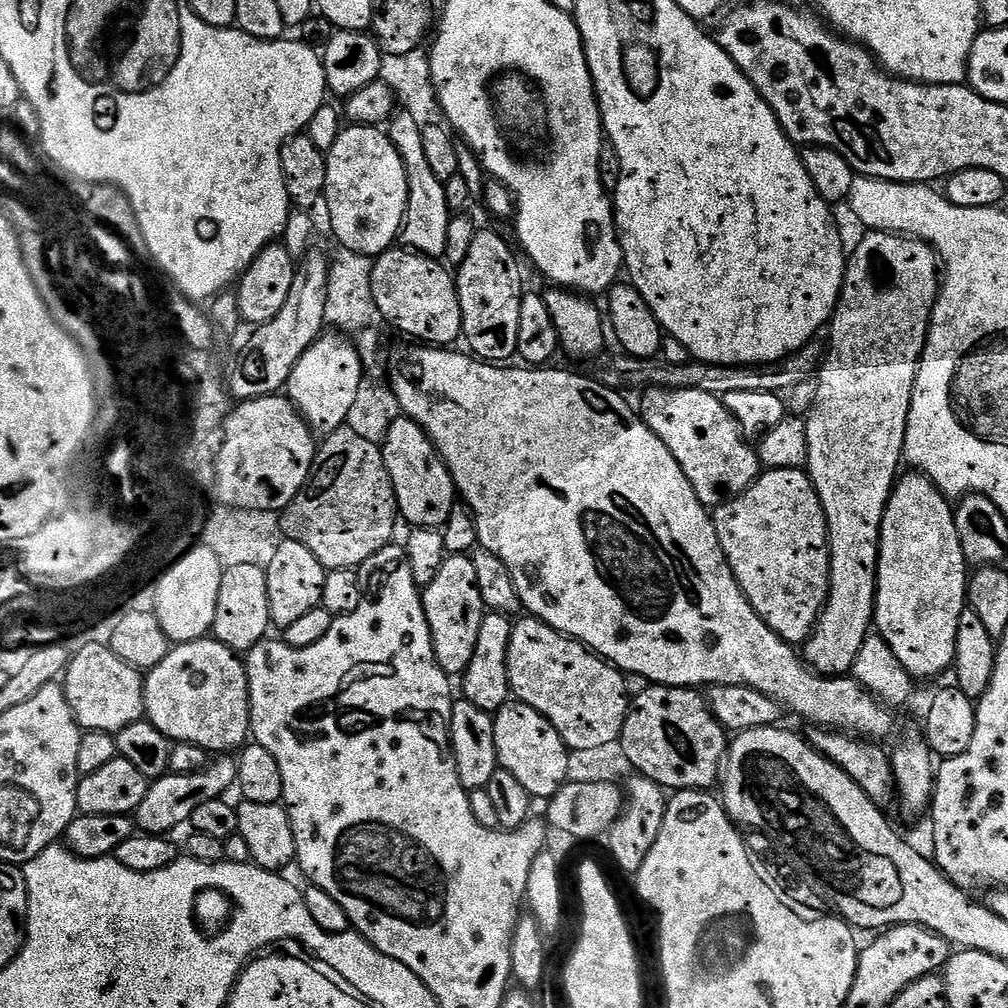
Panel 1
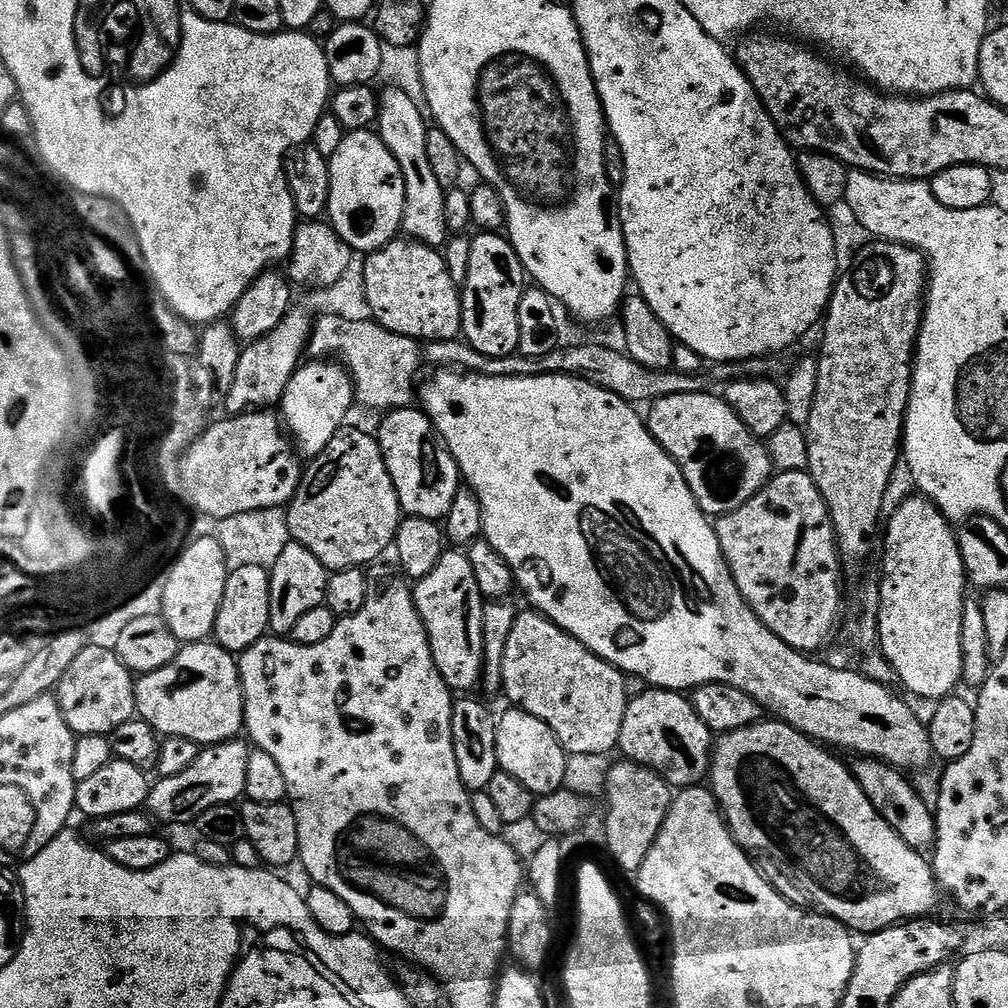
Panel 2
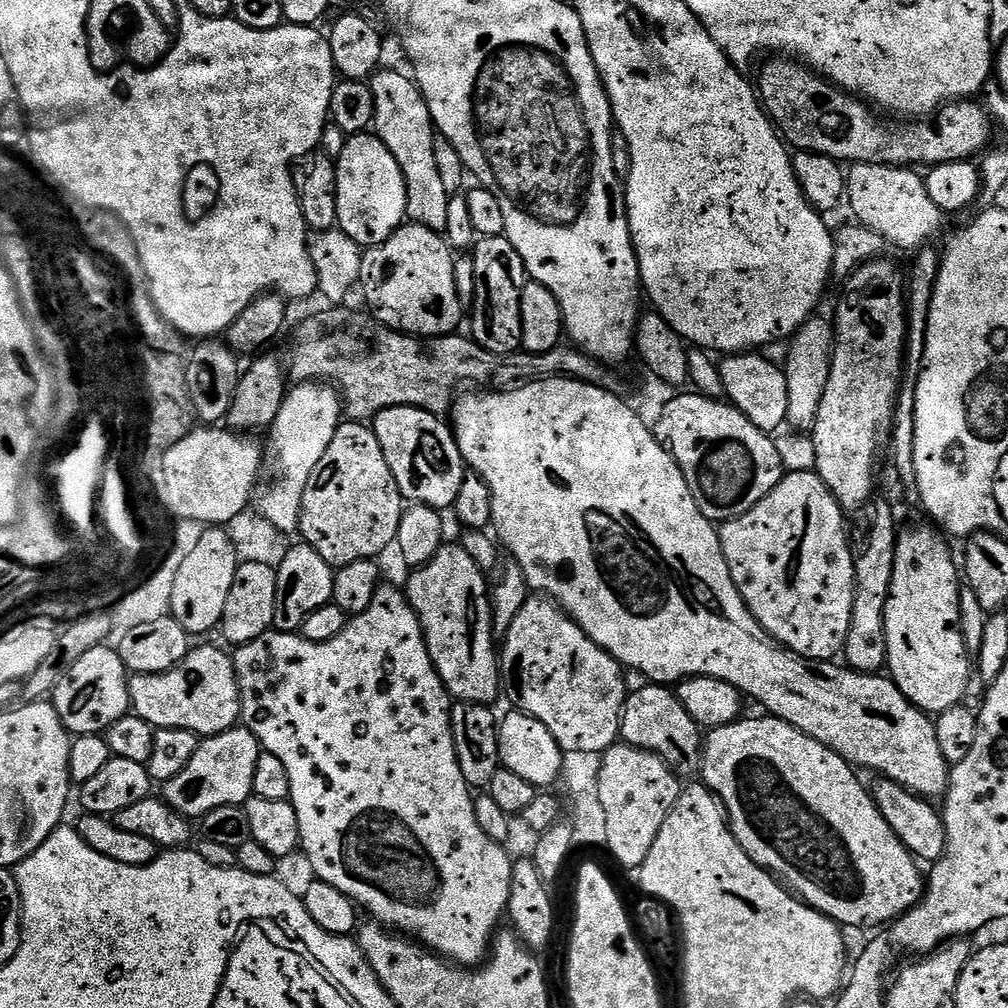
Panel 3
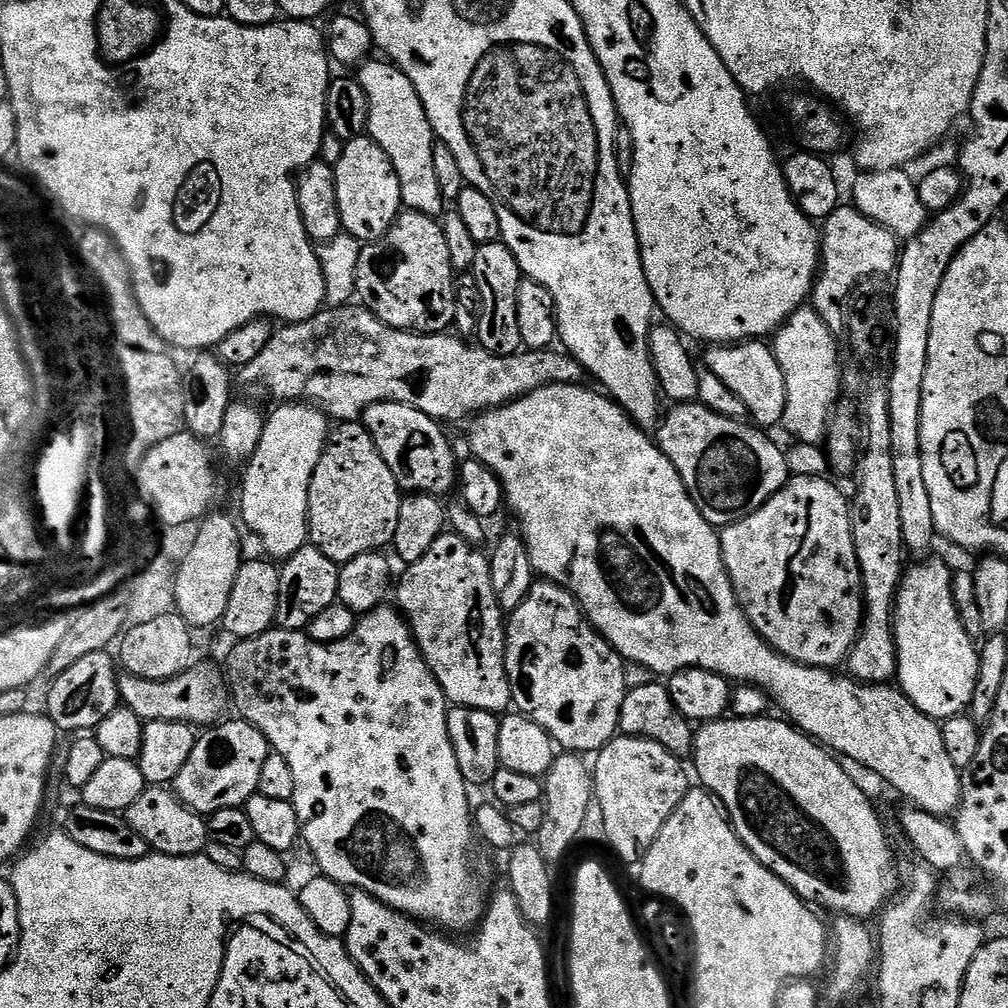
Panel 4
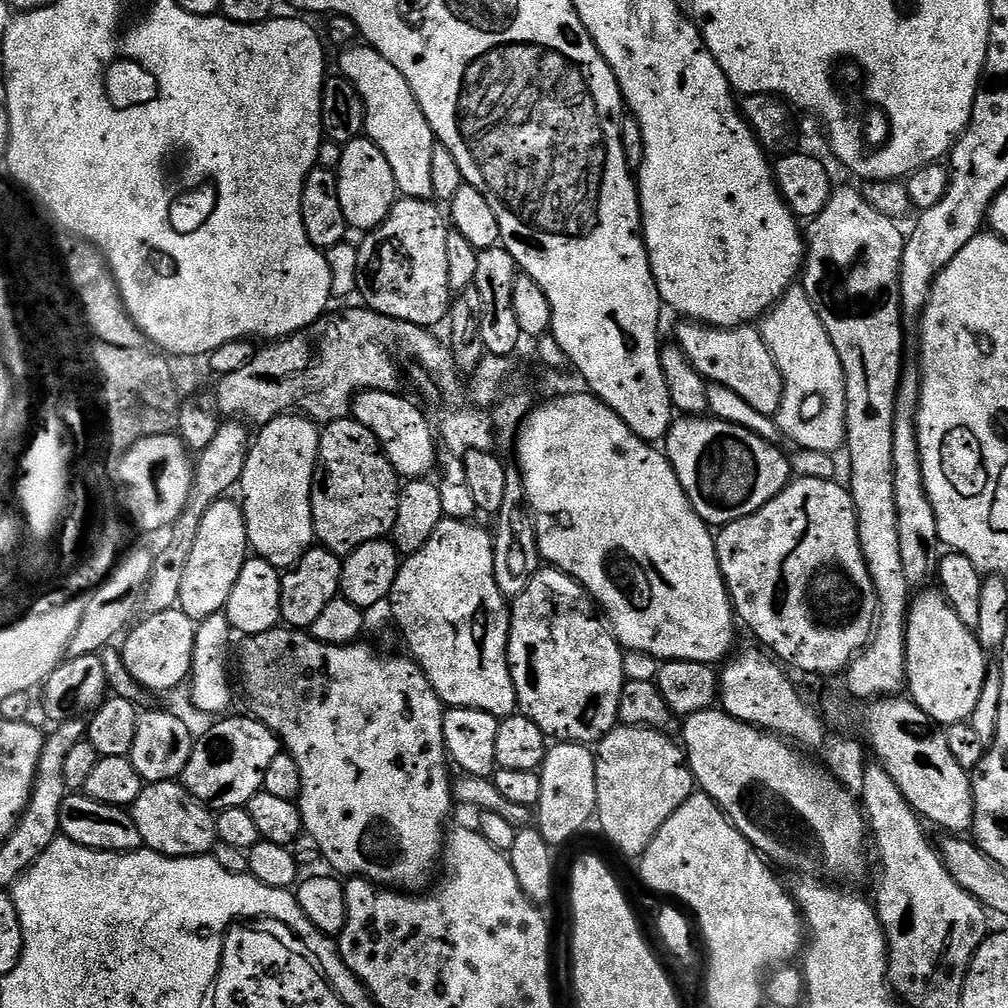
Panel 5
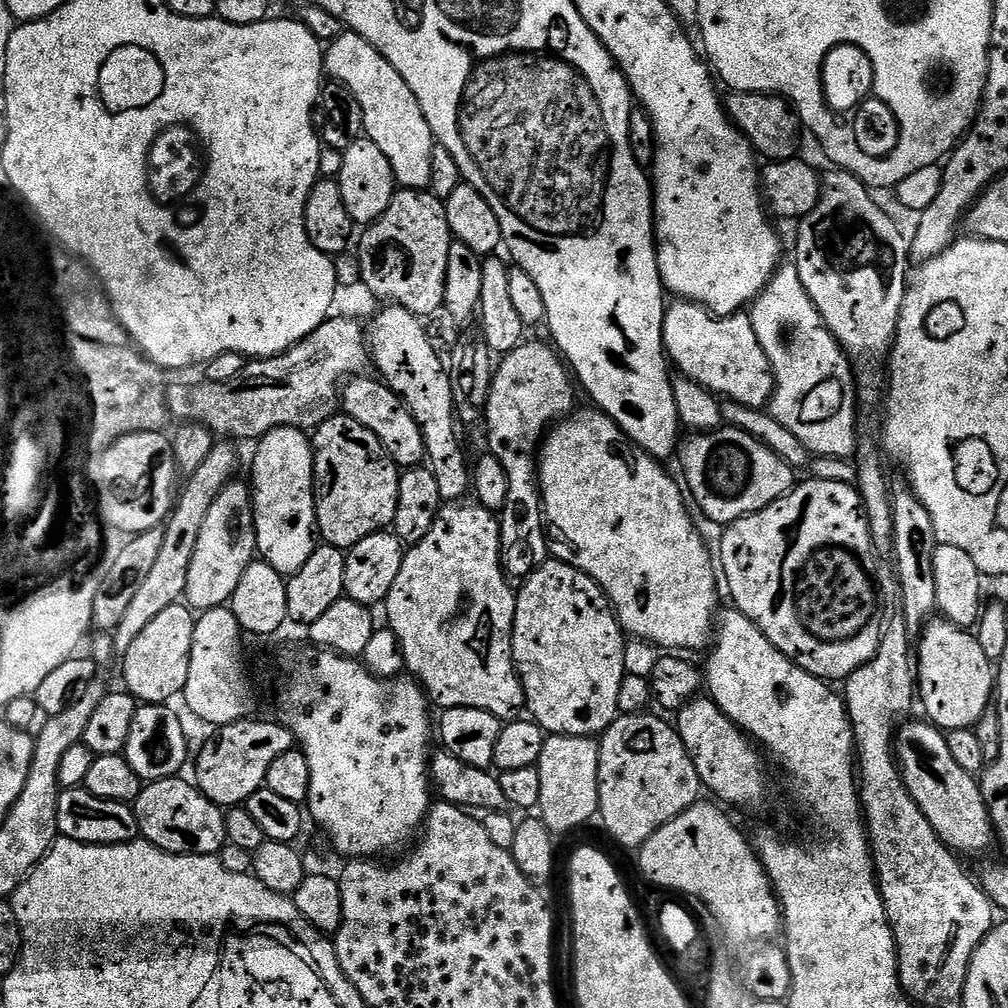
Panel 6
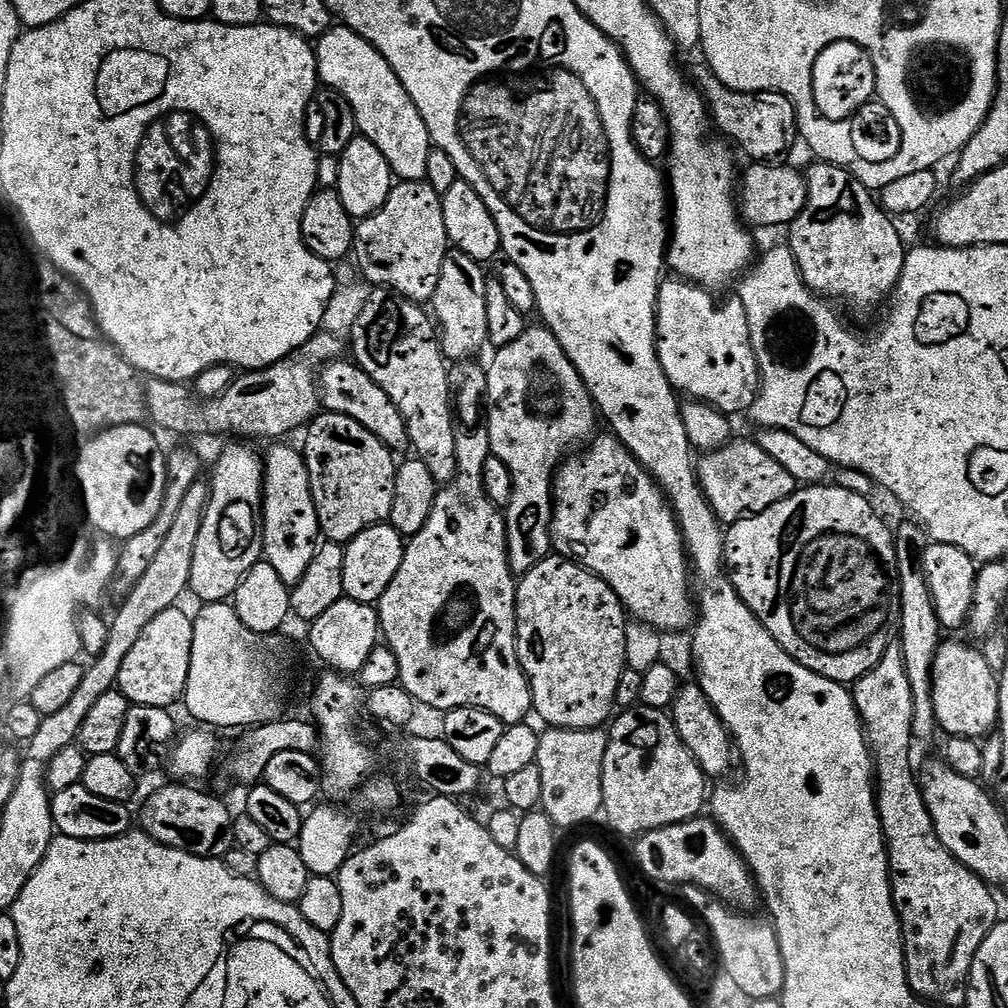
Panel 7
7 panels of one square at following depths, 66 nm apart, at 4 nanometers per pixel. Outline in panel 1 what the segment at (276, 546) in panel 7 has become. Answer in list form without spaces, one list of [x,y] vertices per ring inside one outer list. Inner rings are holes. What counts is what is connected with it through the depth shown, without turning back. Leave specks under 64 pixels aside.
[[[321,335],[298,358],[286,385],[286,395],[305,422],[316,434],[327,434],[345,427],[350,406],[358,395],[359,386],[366,379],[360,352],[351,339]]]

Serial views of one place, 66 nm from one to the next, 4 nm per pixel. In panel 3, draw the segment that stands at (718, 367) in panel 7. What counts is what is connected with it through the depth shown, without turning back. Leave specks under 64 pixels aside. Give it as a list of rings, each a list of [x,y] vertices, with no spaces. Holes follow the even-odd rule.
[[[749,350],[743,354],[725,355],[719,361],[720,377],[724,383],[723,395],[739,412],[746,414],[746,418],[750,418],[750,422],[754,422],[758,430],[776,434],[785,427],[788,419],[790,390],[786,390],[786,374],[783,367],[760,355],[764,354]]]

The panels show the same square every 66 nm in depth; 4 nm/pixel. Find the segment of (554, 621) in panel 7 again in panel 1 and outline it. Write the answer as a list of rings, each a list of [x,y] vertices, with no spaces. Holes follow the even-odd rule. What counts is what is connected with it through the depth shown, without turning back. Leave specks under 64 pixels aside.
[[[520,618],[512,625],[508,647],[508,687],[511,695],[546,717],[571,751],[597,749],[598,746],[620,739],[630,703],[624,675],[619,668],[609,664],[577,640],[555,632],[538,619]]]

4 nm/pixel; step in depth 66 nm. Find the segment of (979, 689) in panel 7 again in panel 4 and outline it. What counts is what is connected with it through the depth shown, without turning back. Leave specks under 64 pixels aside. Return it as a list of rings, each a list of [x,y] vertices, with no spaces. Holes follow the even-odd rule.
[[[924,558],[921,564],[909,563],[905,567],[900,589],[896,592],[896,611],[892,617],[896,639],[896,680],[900,691],[915,708],[932,720],[943,722],[971,709],[974,686],[978,682],[980,654],[977,641],[964,628],[960,612],[956,609],[952,593],[953,569],[948,569],[940,560],[928,559],[932,558]]]

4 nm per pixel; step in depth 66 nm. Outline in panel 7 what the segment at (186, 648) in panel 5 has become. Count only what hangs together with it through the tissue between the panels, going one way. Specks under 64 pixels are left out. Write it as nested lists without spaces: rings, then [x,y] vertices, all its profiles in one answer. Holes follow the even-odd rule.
[[[177,606],[162,610],[146,630],[142,630],[142,638],[130,650],[126,662],[122,662],[122,674],[118,674],[118,690],[127,698],[129,705],[154,706],[155,708],[173,707],[172,703],[179,701],[186,690],[186,682],[190,674],[190,654],[194,642],[193,617],[183,612],[183,607]]]

